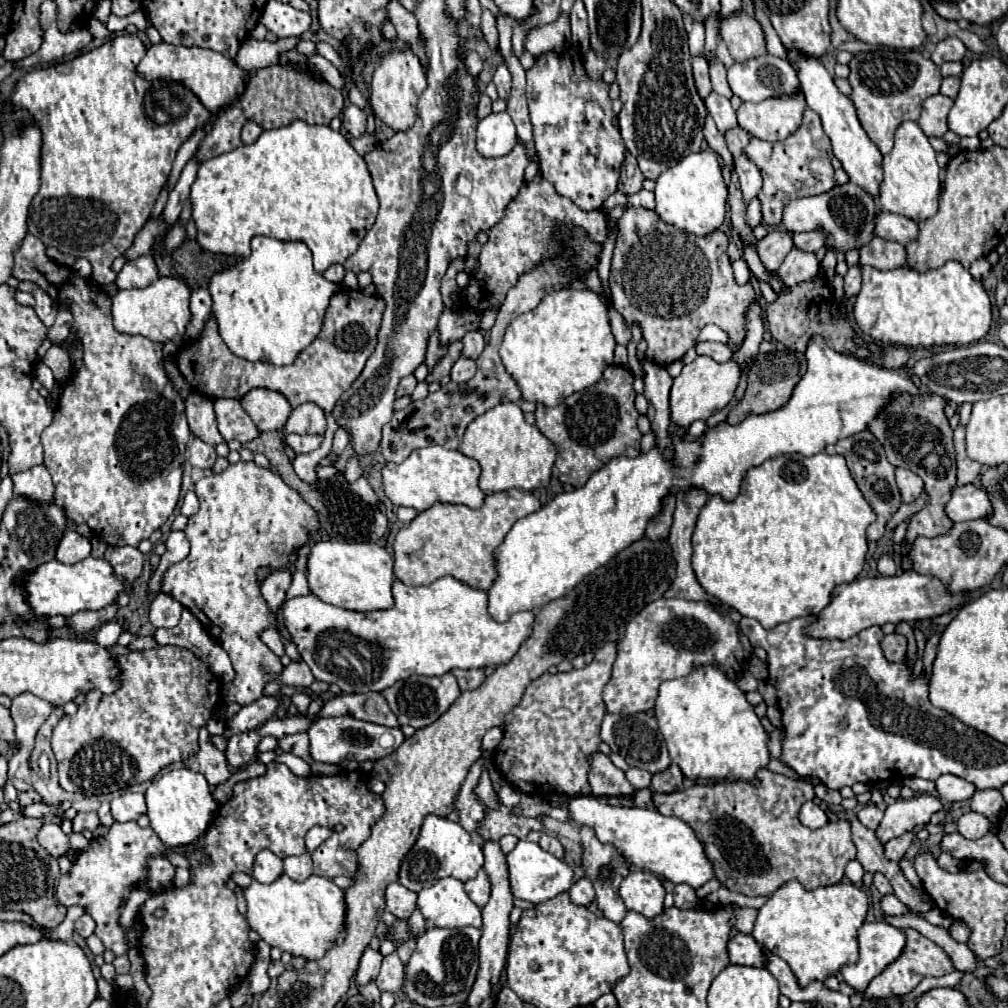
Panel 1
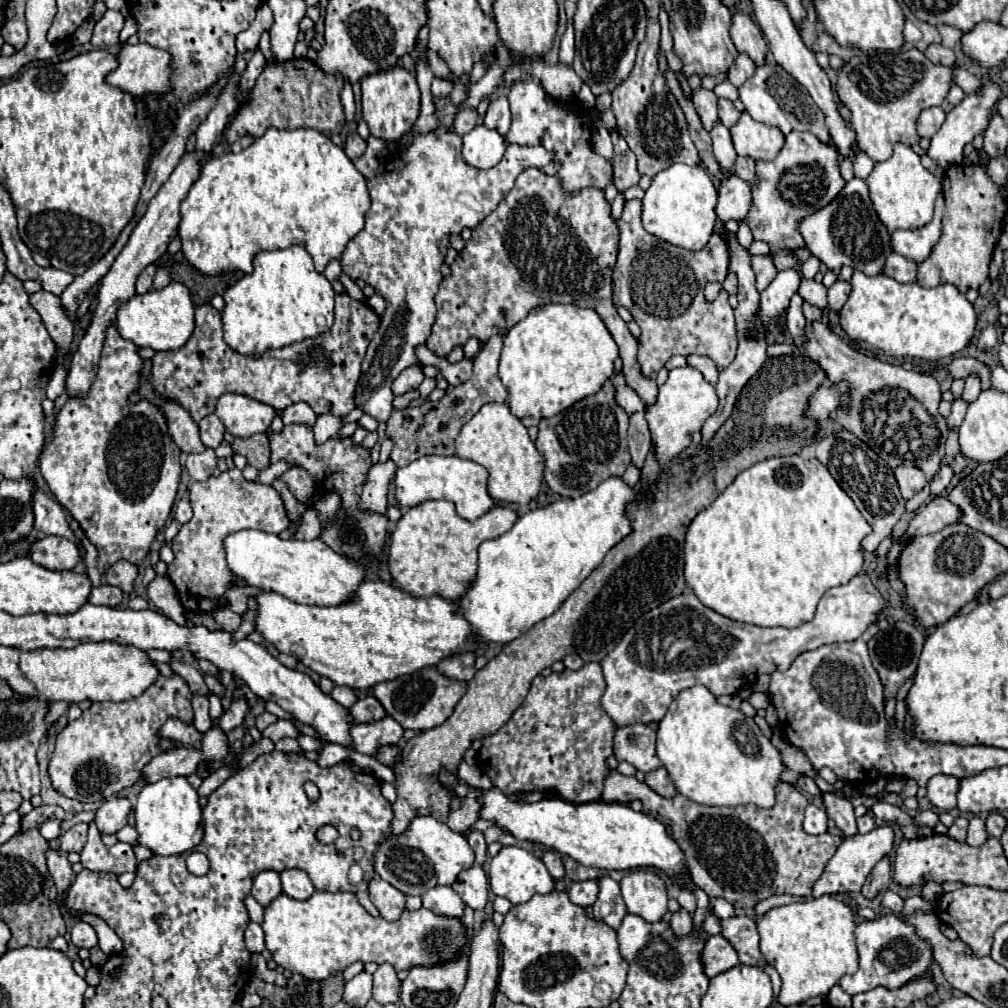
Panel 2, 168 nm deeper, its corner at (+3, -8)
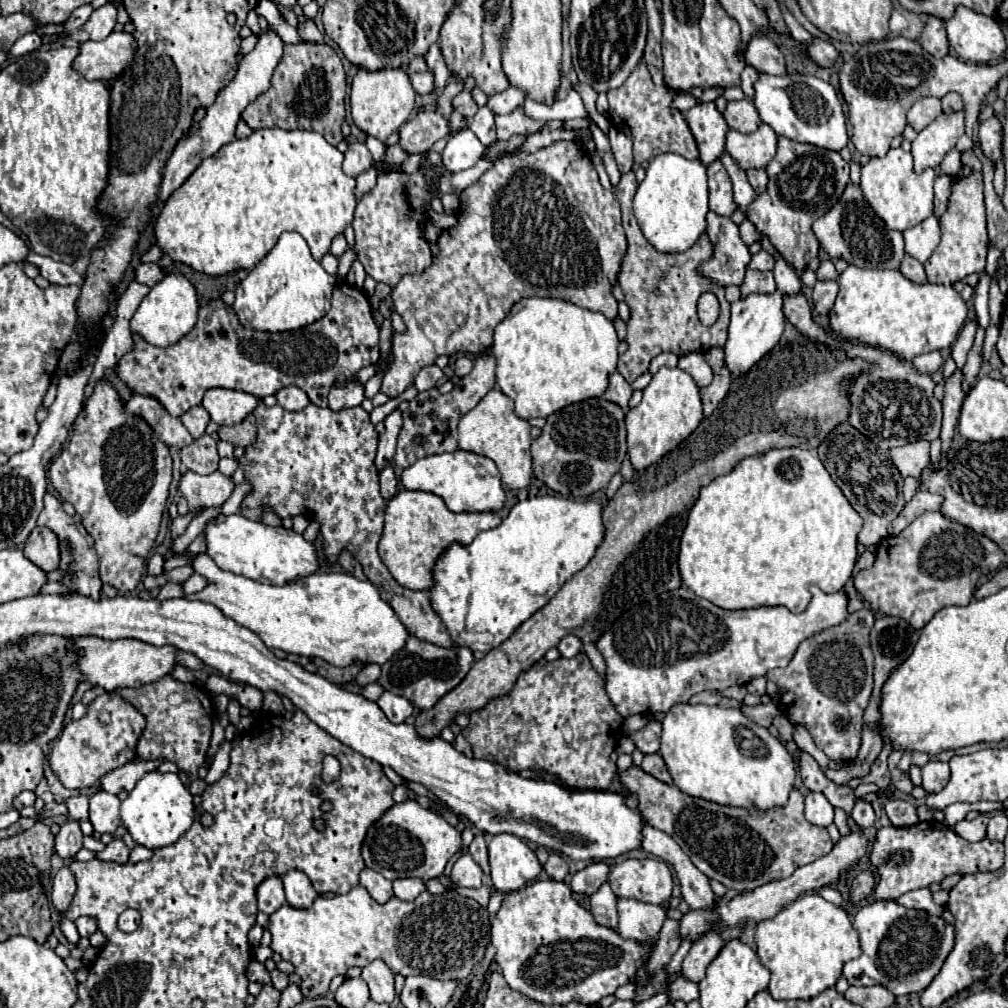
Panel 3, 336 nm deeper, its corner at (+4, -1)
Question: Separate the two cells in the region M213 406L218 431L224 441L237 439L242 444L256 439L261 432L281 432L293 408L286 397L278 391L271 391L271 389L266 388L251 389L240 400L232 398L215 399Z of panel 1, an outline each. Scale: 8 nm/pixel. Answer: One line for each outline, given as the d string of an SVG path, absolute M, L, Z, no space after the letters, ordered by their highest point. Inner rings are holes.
M266 388L251 389L239 401L260 432L281 432L293 408L278 391Z
M221 398L213 401L217 427L224 441L237 439L246 444L260 435L256 424L242 409L240 401L232 398Z

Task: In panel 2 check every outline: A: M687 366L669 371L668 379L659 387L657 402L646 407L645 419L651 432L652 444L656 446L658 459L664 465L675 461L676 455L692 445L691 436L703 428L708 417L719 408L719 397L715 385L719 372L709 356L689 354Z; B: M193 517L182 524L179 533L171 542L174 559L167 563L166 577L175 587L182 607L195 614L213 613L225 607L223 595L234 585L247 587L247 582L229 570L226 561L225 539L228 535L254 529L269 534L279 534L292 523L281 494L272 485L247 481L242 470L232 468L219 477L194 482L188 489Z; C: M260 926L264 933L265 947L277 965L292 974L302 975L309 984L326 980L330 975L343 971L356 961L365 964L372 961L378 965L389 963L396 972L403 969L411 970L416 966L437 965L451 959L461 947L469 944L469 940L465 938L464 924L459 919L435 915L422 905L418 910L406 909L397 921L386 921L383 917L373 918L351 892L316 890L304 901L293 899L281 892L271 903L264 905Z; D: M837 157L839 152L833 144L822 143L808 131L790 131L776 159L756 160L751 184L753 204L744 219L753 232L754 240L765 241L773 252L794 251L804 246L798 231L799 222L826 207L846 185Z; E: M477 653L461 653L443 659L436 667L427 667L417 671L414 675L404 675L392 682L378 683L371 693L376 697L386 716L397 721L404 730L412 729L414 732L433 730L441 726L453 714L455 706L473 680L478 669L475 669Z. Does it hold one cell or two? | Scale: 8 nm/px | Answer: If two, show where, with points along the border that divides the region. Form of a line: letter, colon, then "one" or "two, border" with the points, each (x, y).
A: two, border (688, 365), (694, 366), (714, 385)
B: one
C: one
D: one
E: two, border (436, 667), (449, 678), (464, 681), (467, 684)

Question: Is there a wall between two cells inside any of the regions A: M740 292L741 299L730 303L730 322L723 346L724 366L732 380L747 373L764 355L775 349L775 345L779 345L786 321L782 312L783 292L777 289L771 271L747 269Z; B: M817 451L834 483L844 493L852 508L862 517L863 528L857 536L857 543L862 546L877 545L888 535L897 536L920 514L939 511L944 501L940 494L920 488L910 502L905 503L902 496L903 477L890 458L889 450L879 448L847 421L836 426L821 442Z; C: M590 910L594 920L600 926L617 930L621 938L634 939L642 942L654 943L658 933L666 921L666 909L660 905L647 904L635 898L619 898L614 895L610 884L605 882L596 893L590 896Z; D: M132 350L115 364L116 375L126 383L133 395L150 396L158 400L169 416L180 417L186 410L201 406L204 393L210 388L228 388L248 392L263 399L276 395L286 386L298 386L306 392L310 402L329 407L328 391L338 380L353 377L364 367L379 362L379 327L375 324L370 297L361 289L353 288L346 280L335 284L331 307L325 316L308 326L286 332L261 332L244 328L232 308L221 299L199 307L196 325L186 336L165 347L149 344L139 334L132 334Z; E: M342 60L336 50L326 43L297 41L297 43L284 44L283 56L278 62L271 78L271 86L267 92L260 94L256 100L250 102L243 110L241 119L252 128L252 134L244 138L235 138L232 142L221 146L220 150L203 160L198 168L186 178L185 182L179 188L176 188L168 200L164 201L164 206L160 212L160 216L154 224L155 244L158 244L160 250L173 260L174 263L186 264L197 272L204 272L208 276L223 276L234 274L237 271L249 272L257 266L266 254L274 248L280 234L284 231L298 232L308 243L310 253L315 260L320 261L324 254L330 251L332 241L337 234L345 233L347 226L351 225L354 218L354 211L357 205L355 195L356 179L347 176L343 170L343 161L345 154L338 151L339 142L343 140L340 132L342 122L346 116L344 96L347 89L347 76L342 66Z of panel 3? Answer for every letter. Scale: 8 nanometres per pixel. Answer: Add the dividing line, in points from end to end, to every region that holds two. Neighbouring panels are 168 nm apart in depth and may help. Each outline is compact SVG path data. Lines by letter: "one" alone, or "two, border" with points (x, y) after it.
A: two, border (776, 288), (772, 293), (752, 293), (741, 299)
B: two, border (905, 503), (887, 526), (888, 534)
C: two, border (617, 897), (617, 913), (617, 929)
D: one
E: two, border (253, 130), (261, 127), (276, 126), (284, 129), (317, 131), (335, 147)

